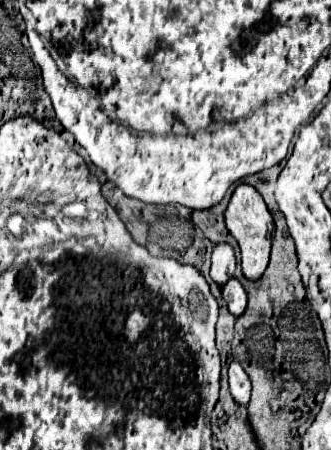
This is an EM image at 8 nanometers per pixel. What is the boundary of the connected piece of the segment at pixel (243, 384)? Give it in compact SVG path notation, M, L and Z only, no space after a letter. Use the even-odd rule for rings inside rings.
M233 361L229 365L229 389L231 389L231 397L233 397L235 403L239 403L239 405L249 403L251 381L249 381L247 373L243 371L243 367L237 361Z

